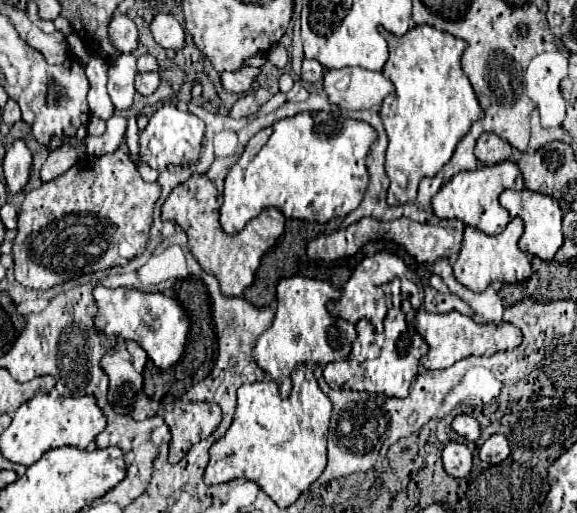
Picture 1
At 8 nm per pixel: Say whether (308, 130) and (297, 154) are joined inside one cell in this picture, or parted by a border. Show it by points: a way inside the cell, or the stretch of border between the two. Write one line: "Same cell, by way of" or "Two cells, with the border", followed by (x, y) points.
Same cell, by way of (302, 143)

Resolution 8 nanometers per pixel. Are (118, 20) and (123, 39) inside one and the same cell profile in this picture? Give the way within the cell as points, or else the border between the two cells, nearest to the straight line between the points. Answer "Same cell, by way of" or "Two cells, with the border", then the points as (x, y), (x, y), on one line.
Same cell, by way of (122, 30)

